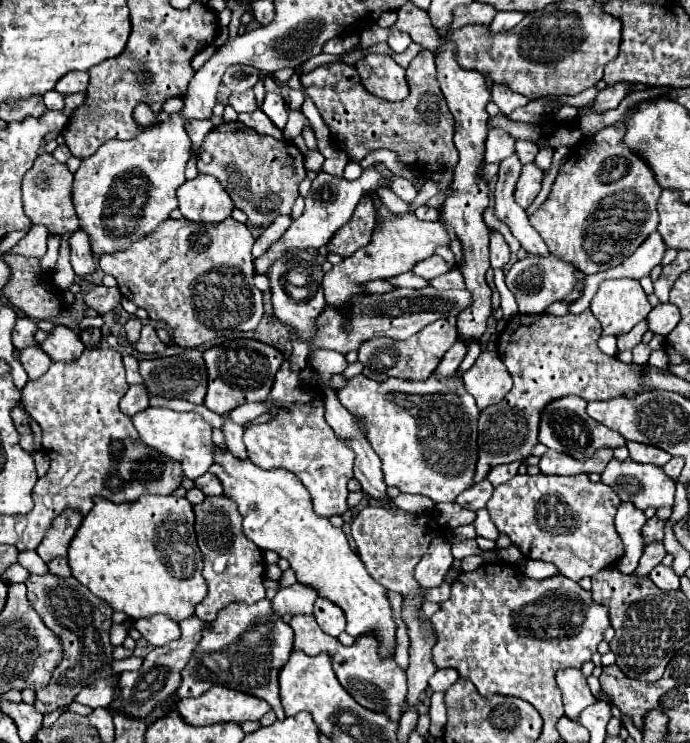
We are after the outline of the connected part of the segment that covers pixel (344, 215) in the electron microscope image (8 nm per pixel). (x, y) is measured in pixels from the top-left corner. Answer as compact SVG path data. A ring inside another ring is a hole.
M368 167L362 171L362 175L354 181L346 181L344 177L334 177L334 175L328 175L328 173L318 173L316 179L312 181L312 187L306 195L306 207L304 207L304 213L294 219L294 223L290 225L290 229L282 235L282 239L278 239L262 257L258 257L254 261L256 265L256 273L266 273L266 267L270 267L270 261L278 259L278 255L282 255L286 249L320 249L322 245L326 245L332 235L350 221L352 213L354 213L354 207L358 205L358 201L368 195L368 193L374 193L378 191L380 187L386 187L390 189L390 179L388 177L382 177L382 173L376 169L376 167Z

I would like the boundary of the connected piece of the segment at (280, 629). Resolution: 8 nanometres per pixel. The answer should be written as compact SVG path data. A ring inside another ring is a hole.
M262 599L254 605L230 603L220 609L218 617L202 631L202 639L182 669L182 683L174 695L178 699L198 697L212 685L238 689L266 701L276 713L276 719L282 721L286 715L278 695L278 673L292 653L292 639L294 633L290 631L290 625L276 615L270 599ZM252 675L258 677L252 679Z

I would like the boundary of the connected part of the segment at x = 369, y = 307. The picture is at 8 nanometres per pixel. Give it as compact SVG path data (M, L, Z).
M426 287L426 289L396 289L384 295L364 295L354 299L354 311L350 311L352 315L344 325L342 325L342 315L338 315L338 311L326 309L322 313L322 319L318 321L318 339L314 339L314 343L310 345L330 347L346 355L348 351L356 351L360 343L372 337L384 335L392 339L408 339L428 323L456 317L470 305L472 305L470 291L458 291L458 289L440 291L434 287Z

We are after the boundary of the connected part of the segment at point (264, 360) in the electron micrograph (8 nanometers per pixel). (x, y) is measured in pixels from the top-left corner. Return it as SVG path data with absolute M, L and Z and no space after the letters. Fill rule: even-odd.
M236 339L232 343L222 343L204 351L204 361L208 367L208 393L204 405L218 415L228 415L232 409L244 403L268 399L276 371L280 369L284 355L278 349L260 341Z

